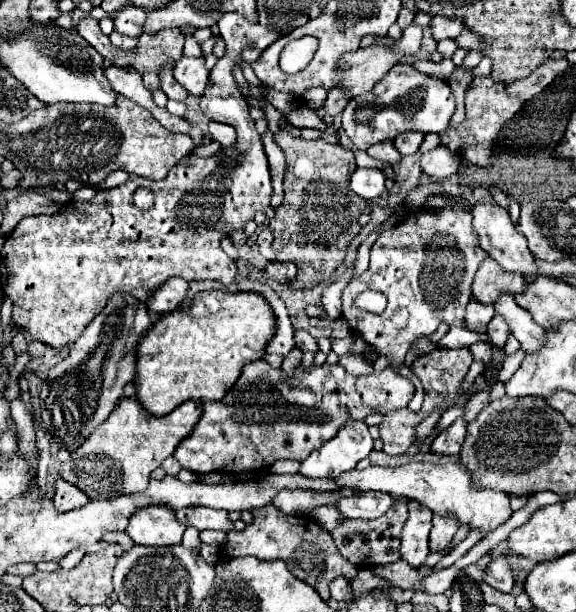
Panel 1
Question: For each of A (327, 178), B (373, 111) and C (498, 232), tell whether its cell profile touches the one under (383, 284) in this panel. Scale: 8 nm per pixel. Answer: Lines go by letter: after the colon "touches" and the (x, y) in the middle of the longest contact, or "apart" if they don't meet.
A: apart
B: apart
C: touches (476, 234)

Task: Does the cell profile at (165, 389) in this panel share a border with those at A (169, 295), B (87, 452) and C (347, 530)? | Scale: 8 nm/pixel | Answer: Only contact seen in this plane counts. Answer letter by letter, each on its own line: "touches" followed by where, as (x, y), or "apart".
A: touches (175, 308)
B: touches (163, 414)
C: apart

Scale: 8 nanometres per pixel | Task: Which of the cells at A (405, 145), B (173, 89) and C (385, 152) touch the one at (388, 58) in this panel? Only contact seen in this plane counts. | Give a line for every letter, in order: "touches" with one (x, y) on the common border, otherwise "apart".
A: apart
B: apart
C: apart

